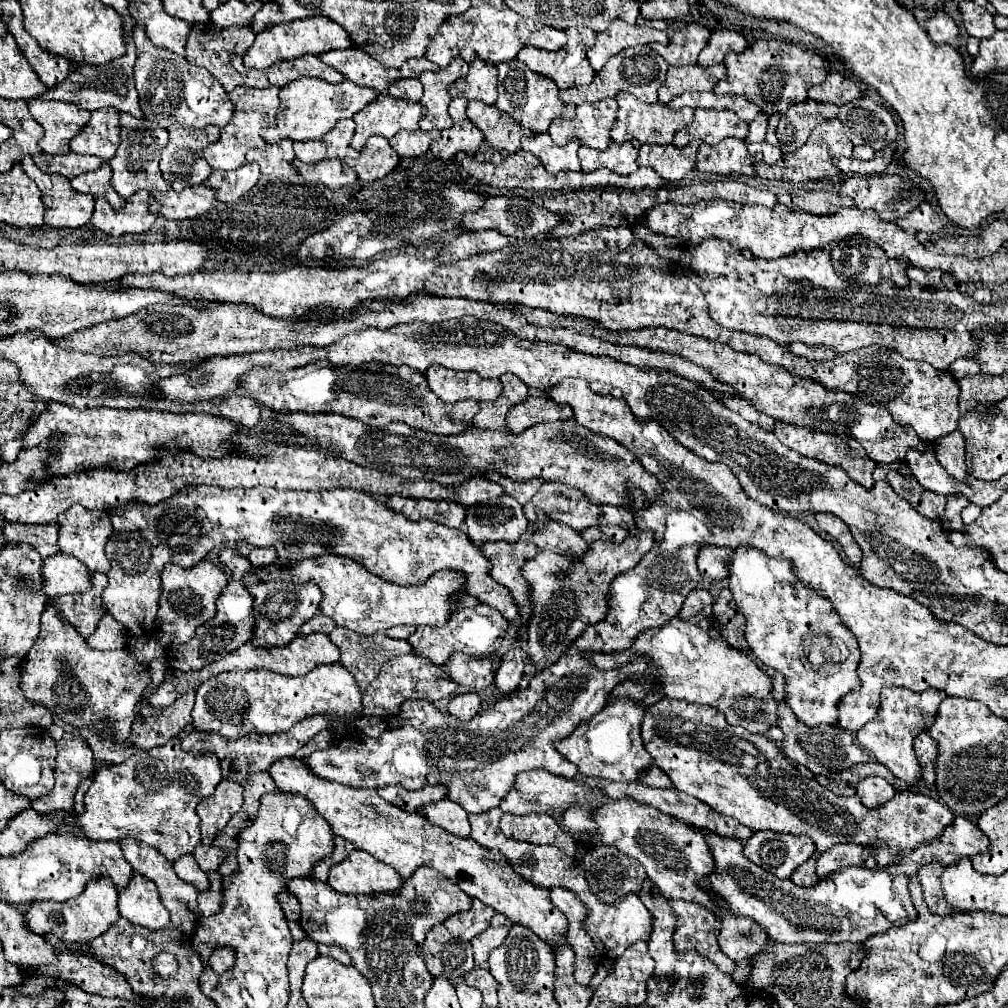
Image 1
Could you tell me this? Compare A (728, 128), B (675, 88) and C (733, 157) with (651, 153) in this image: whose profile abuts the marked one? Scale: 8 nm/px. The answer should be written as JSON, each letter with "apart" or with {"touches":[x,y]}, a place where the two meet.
{"A":{"touches":[687,144]},"B":"apart","C":{"touches":[696,155]}}

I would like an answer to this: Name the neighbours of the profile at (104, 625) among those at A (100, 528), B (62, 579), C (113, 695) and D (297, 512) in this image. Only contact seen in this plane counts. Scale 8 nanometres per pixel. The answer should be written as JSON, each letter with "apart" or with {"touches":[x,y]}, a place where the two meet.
{"A":"apart","B":"apart","C":{"touches":[104,650]},"D":{"touches":[120,623]}}

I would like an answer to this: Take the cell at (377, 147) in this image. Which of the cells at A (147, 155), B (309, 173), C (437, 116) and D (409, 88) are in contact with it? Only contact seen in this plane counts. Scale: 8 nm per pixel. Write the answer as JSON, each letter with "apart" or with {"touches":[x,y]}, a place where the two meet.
{"A":"apart","B":{"touches":[354,172]},"C":"apart","D":"apart"}

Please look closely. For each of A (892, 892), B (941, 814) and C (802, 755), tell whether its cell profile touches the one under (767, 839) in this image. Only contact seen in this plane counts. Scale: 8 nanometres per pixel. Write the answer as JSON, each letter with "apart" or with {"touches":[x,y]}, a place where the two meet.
{"A":{"touches":[761,867]},"B":{"touches":[788,833]},"C":"apart"}

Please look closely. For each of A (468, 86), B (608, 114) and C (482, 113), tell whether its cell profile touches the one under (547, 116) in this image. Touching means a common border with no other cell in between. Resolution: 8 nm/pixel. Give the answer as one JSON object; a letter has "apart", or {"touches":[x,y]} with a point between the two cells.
{"A":{"touches":[496,84]},"B":{"touches":[562,118]},"C":{"touches":[513,119]}}

